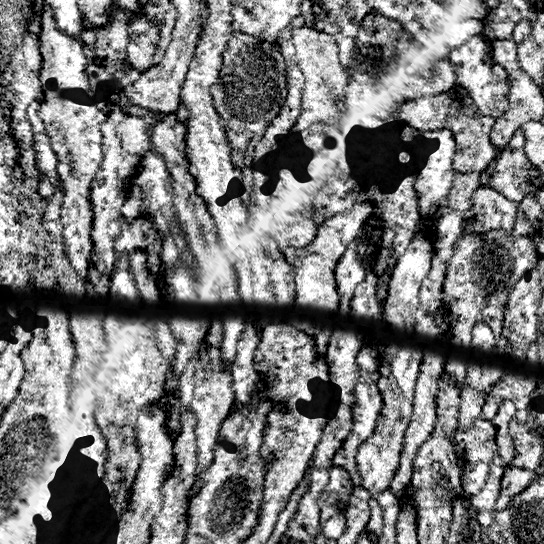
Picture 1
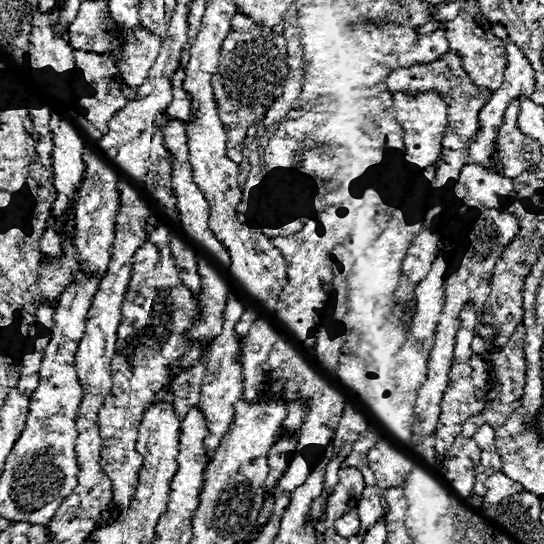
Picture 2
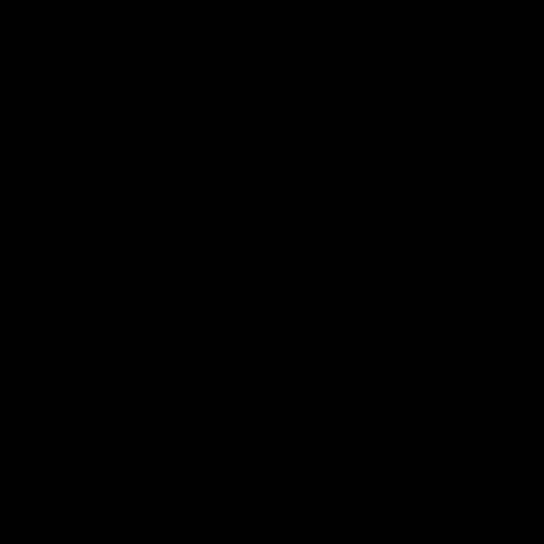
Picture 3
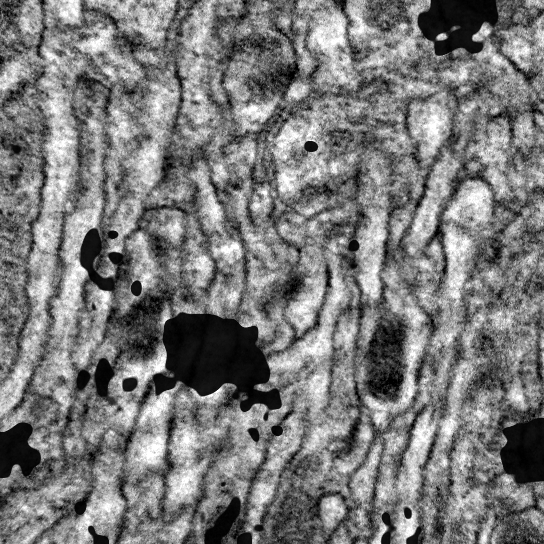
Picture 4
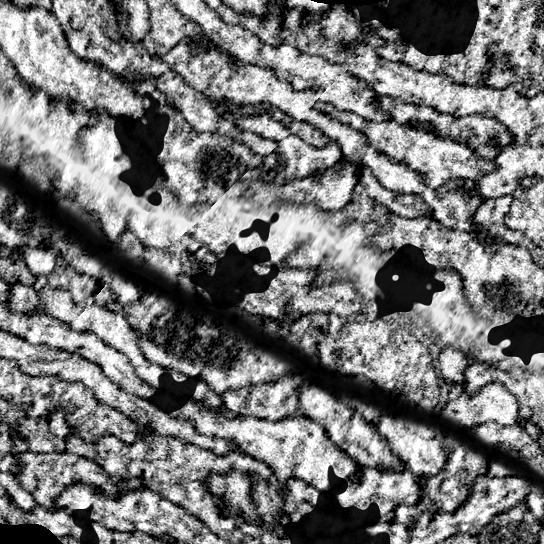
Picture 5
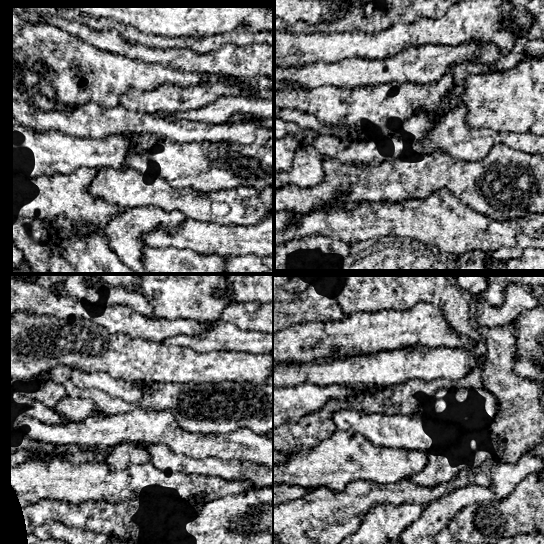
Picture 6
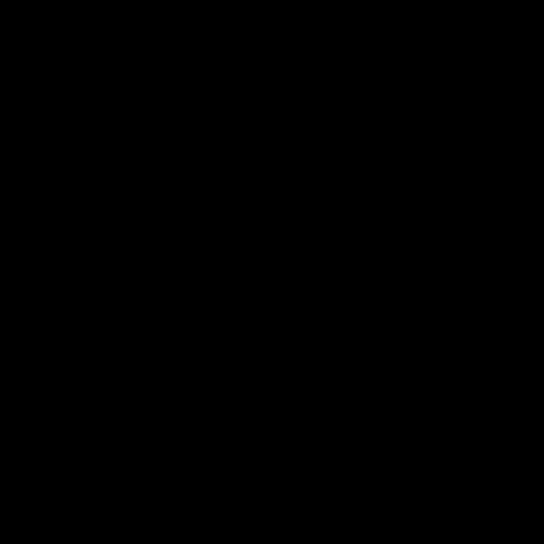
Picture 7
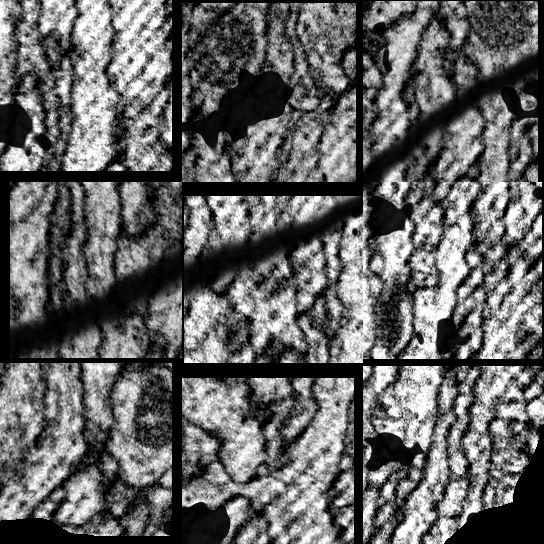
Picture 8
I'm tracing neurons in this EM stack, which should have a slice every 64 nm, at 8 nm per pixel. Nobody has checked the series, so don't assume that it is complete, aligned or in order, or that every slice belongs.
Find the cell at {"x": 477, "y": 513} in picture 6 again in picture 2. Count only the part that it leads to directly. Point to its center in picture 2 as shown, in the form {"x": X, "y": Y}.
{"x": 528, "y": 15}

